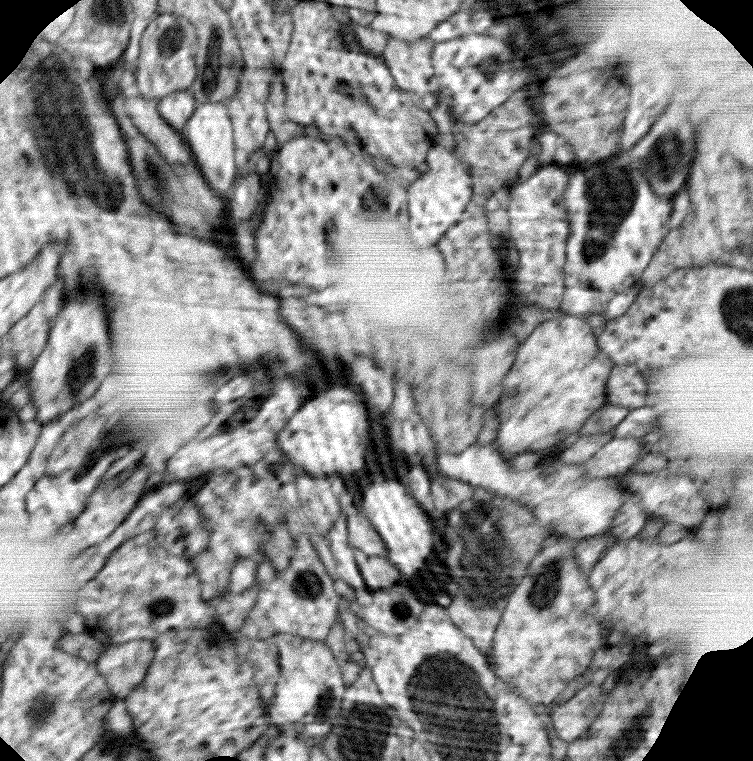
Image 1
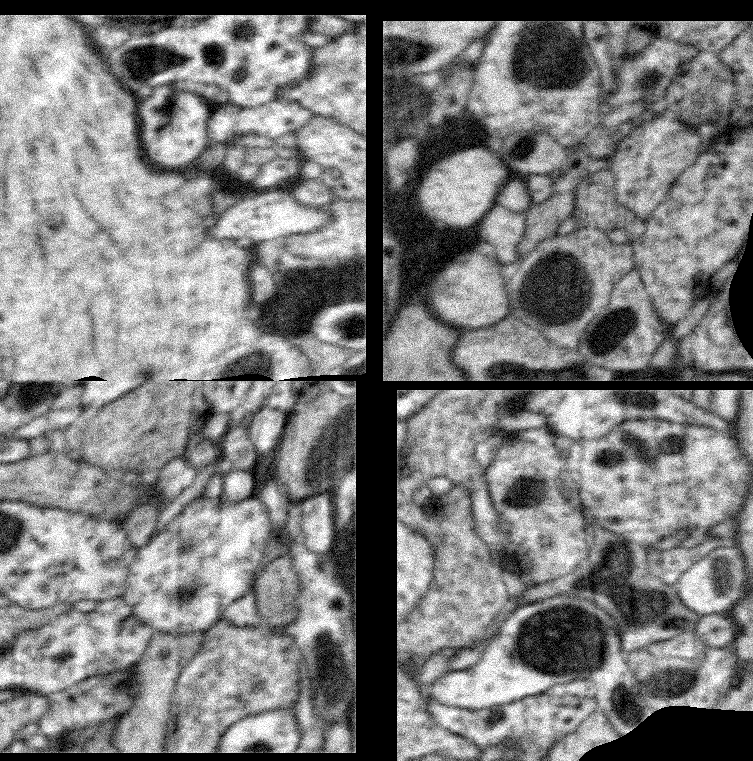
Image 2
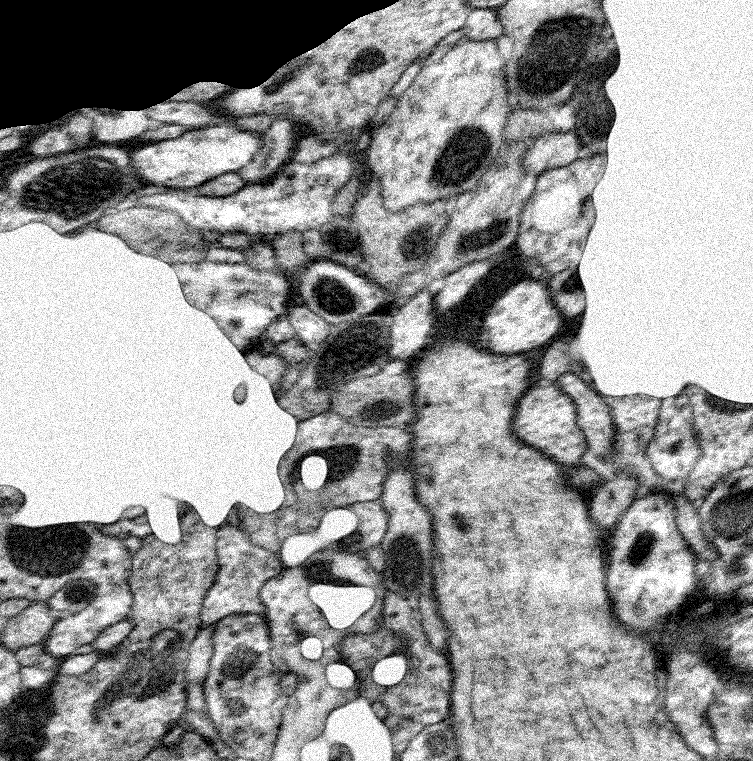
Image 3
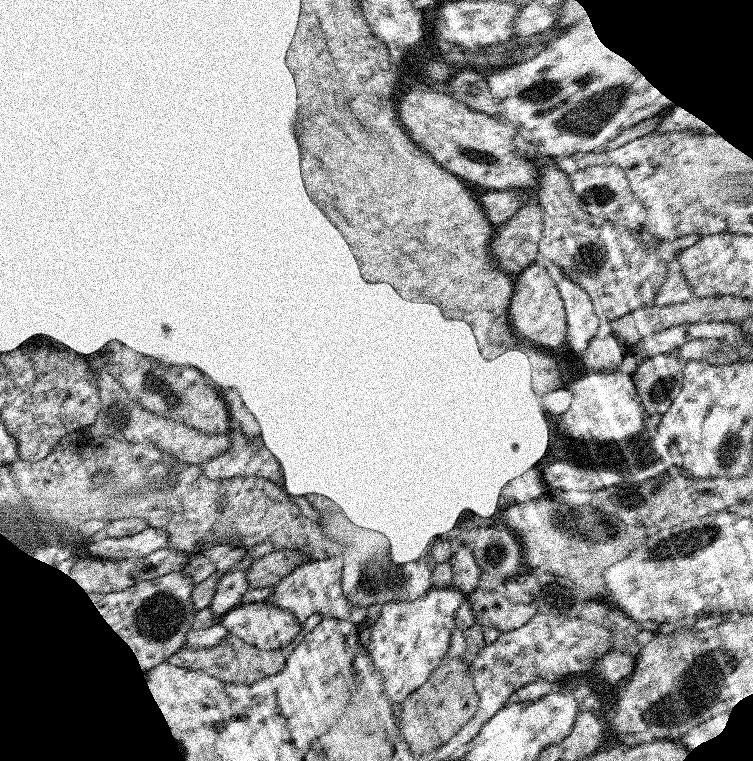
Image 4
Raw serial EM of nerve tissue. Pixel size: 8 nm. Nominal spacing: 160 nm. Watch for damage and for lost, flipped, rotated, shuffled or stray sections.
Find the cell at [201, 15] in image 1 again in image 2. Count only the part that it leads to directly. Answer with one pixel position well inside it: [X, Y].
[618, 581]

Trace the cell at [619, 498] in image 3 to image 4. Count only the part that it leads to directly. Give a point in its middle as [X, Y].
[499, 205]

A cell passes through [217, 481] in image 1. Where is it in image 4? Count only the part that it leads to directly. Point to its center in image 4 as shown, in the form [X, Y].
[618, 270]

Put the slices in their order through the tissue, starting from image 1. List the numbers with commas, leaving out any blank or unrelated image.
1, 2, 4, 3

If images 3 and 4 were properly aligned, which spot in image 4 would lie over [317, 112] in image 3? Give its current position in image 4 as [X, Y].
[648, 672]

